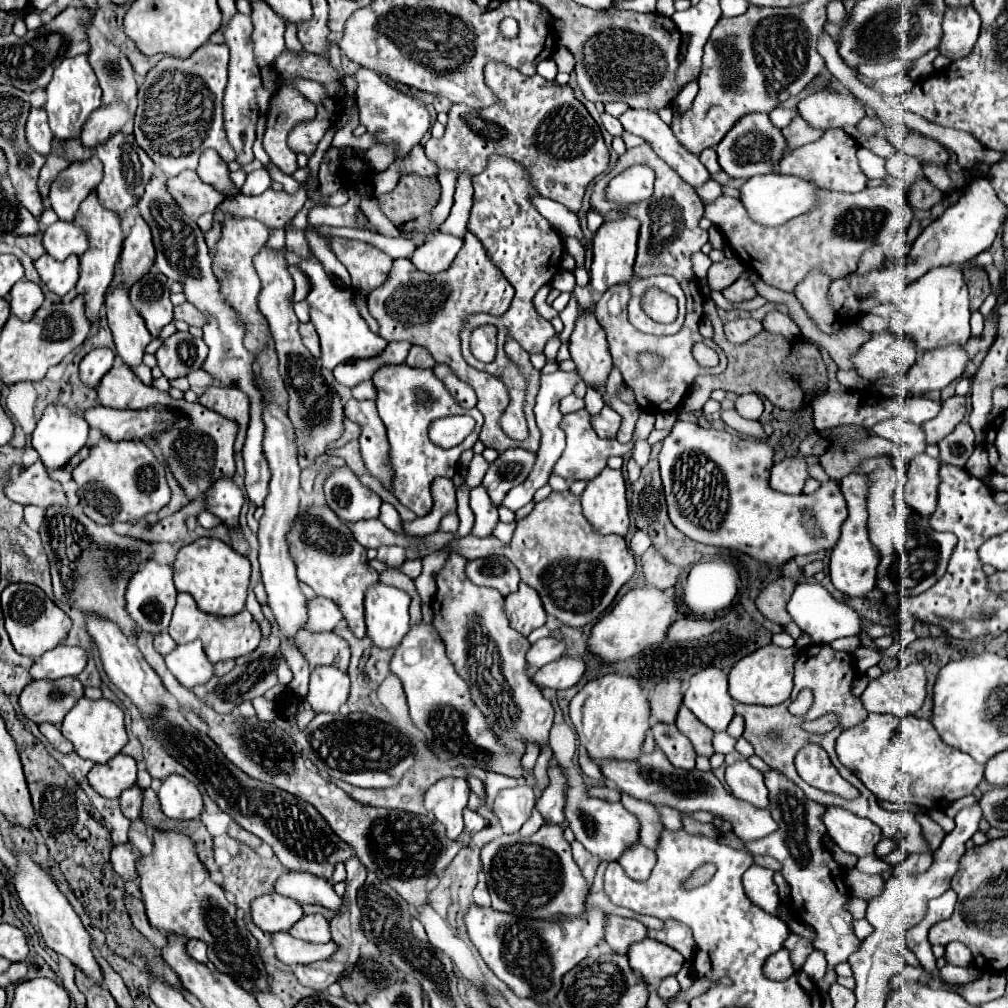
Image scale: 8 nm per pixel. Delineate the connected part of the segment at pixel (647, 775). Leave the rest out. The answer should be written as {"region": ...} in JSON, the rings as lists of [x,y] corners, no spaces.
{"region":[[[655,750],[653,754],[641,754],[637,762],[619,762],[619,760],[603,760],[601,762],[601,772],[607,780],[615,782],[615,786],[649,804],[663,804],[663,806],[671,806],[679,812],[695,812],[695,810],[705,810],[711,812],[727,822],[731,822],[733,832],[737,834],[737,838],[741,842],[753,842],[753,840],[761,840],[765,836],[769,836],[777,824],[771,818],[769,810],[761,810],[755,808],[735,796],[731,796],[729,792],[725,792],[723,784],[713,776],[713,772],[701,772],[701,770],[679,770],[675,766],[669,764],[669,760],[665,758],[665,754],[661,750]]]}

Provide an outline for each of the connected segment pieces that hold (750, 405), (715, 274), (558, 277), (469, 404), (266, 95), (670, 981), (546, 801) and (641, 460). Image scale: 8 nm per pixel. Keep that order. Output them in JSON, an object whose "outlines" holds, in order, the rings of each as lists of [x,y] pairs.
{"outlines":[[[[757,394],[739,396],[735,400],[735,408],[747,420],[759,420],[759,416],[763,414],[763,402],[761,402],[761,398]]],[[[725,258],[719,264],[713,264],[707,274],[707,282],[711,290],[723,290],[731,286],[741,274],[745,272],[745,266],[737,258]]],[[[566,270],[556,274],[551,282],[551,287],[561,292],[572,292],[574,285],[576,285],[574,275]]],[[[437,364],[437,366],[433,368],[433,372],[435,372],[435,376],[445,384],[445,388],[451,392],[451,396],[453,396],[463,408],[473,408],[473,406],[475,406],[475,392],[473,392],[473,388],[471,388],[469,384],[461,382],[457,376],[451,376],[451,374],[449,374],[451,370],[449,370],[447,366]]],[[[260,86],[256,90],[256,100],[257,100],[257,104],[259,105],[260,115],[267,114],[271,96],[272,95],[268,91],[264,90],[264,88],[262,86]]],[[[671,976],[671,978],[665,978],[665,980],[659,982],[659,996],[661,996],[661,998],[671,1000],[671,998],[677,996],[677,992],[679,992],[679,982],[677,982],[677,978]]],[[[555,758],[549,760],[549,786],[543,790],[543,796],[537,804],[537,810],[541,812],[541,816],[545,818],[545,822],[553,822],[553,824],[561,824],[565,820],[563,808],[565,808],[565,776],[563,770],[569,764],[563,764]]],[[[639,440],[637,444],[635,444],[635,448],[633,448],[633,460],[637,462],[637,466],[645,466],[647,464],[647,460],[649,460],[649,452],[651,452],[651,448],[649,448],[649,444],[647,444],[647,440]]]]}

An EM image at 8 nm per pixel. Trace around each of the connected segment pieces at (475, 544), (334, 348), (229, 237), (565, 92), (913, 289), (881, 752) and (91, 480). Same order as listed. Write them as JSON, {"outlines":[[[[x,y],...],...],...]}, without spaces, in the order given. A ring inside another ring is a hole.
{"outlines":[[[[569,490],[551,492],[549,498],[535,504],[529,516],[517,520],[511,544],[503,544],[493,536],[465,536],[451,540],[437,552],[451,554],[453,550],[467,560],[491,554],[507,556],[517,566],[521,580],[539,592],[545,612],[573,628],[595,622],[635,572],[635,558],[625,540],[617,534],[603,536],[595,532],[581,514],[579,498]]],[[[287,252],[285,258],[289,264],[301,266],[303,272],[311,280],[311,294],[307,296],[307,302],[311,306],[311,322],[321,338],[321,362],[324,368],[333,370],[341,362],[347,362],[353,358],[375,358],[385,350],[385,346],[389,342],[369,330],[367,322],[359,316],[359,312],[353,304],[351,292],[335,286],[335,282],[331,280],[331,276],[327,276],[327,272],[323,270],[323,266],[319,264],[317,258],[305,260],[293,252]]],[[[231,218],[223,224],[221,240],[219,240],[217,248],[211,252],[213,270],[215,270],[217,278],[221,280],[221,290],[225,294],[227,302],[239,312],[239,318],[245,322],[245,328],[247,328],[245,346],[257,354],[261,354],[267,348],[267,342],[271,338],[267,320],[265,320],[265,316],[261,316],[261,312],[257,308],[261,280],[253,268],[253,256],[267,242],[267,238],[269,238],[269,228],[265,224],[251,220],[251,218]]],[[[489,62],[484,76],[486,84],[503,102],[483,110],[453,104],[443,138],[431,138],[425,144],[427,156],[437,162],[439,170],[453,168],[473,176],[485,170],[489,156],[507,156],[529,172],[531,184],[541,196],[577,214],[587,184],[609,166],[609,150],[597,122],[575,98],[571,86],[559,86],[539,74],[527,78],[499,62]]],[[[939,266],[905,288],[903,302],[897,306],[889,320],[887,332],[899,336],[911,336],[917,350],[933,350],[949,344],[967,344],[969,340],[969,294],[961,270],[953,266]]],[[[869,714],[861,724],[847,728],[837,738],[837,756],[845,768],[849,768],[879,800],[915,804],[925,810],[945,810],[955,800],[973,794],[983,778],[985,766],[977,764],[969,754],[963,754],[945,742],[941,742],[937,730],[927,719],[908,716],[908,726],[900,726],[900,718],[893,714]]],[[[101,438],[99,444],[91,448],[89,458],[73,470],[73,480],[77,482],[77,496],[83,506],[83,512],[97,524],[139,520],[149,512],[159,512],[171,496],[171,490],[165,480],[165,464],[159,462],[153,452],[141,442],[111,442],[109,438]]]]}

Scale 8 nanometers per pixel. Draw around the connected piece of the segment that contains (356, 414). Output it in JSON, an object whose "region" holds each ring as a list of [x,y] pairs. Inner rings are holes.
{"region":[[[349,400],[345,404],[345,416],[361,426],[359,442],[361,442],[361,456],[365,460],[365,466],[389,490],[393,480],[393,472],[389,466],[389,442],[387,442],[385,426],[377,414],[375,402]]]}

